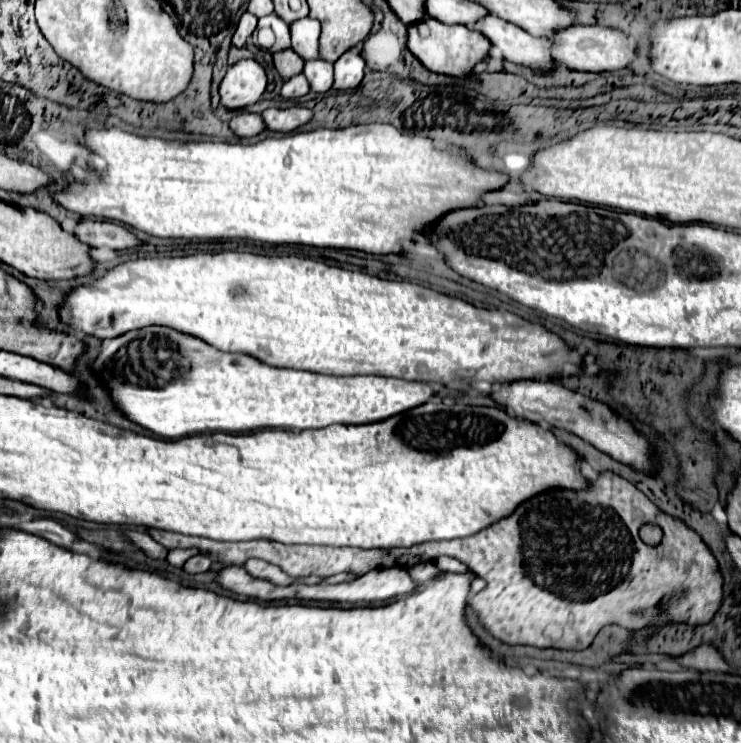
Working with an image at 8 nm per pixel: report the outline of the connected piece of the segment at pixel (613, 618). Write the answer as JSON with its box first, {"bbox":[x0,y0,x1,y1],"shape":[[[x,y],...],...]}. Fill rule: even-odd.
{"bbox":[148,473,722,649],"shape":[[[600,473],[598,479],[588,481],[588,487],[582,489],[582,491],[572,491],[572,489],[562,489],[562,487],[554,487],[554,489],[542,491],[542,493],[530,497],[528,501],[520,503],[520,507],[518,507],[512,515],[508,515],[508,517],[504,517],[504,519],[500,519],[500,521],[488,525],[486,529],[478,531],[478,533],[472,535],[472,537],[452,539],[452,541],[430,541],[430,543],[414,545],[414,547],[410,547],[410,549],[368,549],[368,551],[364,551],[364,549],[354,549],[354,547],[282,545],[282,543],[274,543],[274,541],[224,543],[224,541],[212,541],[212,539],[204,539],[204,537],[186,537],[186,535],[180,535],[180,533],[158,531],[158,529],[150,529],[148,533],[150,533],[150,537],[152,537],[154,541],[158,541],[160,545],[164,545],[166,549],[176,549],[176,547],[180,547],[180,545],[182,545],[184,549],[196,547],[196,549],[200,549],[206,557],[210,557],[212,561],[224,563],[226,567],[244,567],[244,563],[246,563],[248,559],[256,557],[256,559],[264,559],[264,561],[268,561],[268,563],[272,563],[272,565],[278,565],[278,567],[280,567],[286,575],[290,575],[290,577],[310,577],[310,575],[316,575],[316,577],[330,577],[330,575],[336,575],[336,573],[352,573],[352,575],[360,577],[360,575],[364,575],[364,573],[368,573],[368,571],[372,571],[372,569],[378,569],[378,567],[402,567],[402,569],[410,569],[410,567],[414,567],[414,565],[418,565],[418,563],[436,561],[440,555],[458,557],[458,561],[466,563],[468,569],[470,569],[472,573],[476,573],[478,577],[482,577],[482,579],[486,581],[486,587],[484,587],[480,593],[476,593],[474,597],[468,599],[468,607],[472,607],[472,609],[478,613],[478,621],[480,621],[480,625],[482,625],[486,631],[490,631],[492,637],[500,639],[502,643],[520,643],[520,645],[534,645],[534,647],[586,649],[586,647],[592,643],[592,639],[596,637],[596,633],[598,633],[604,625],[616,623],[616,625],[620,625],[620,627],[624,627],[624,629],[640,629],[640,627],[646,625],[646,617],[648,617],[648,623],[656,623],[656,625],[660,625],[660,623],[670,623],[670,621],[692,623],[692,625],[696,625],[696,623],[708,623],[708,621],[712,619],[712,615],[718,611],[718,607],[720,607],[718,603],[722,601],[722,577],[720,577],[720,573],[716,571],[718,565],[716,565],[716,559],[712,557],[710,549],[708,549],[704,543],[700,543],[698,535],[696,535],[692,529],[688,529],[686,525],[678,523],[678,519],[672,519],[670,515],[662,513],[662,511],[660,511],[660,509],[658,509],[658,507],[656,507],[656,505],[654,505],[654,503],[652,503],[644,493],[642,493],[642,491],[638,491],[632,483],[628,483],[626,479],[622,479],[622,477],[614,475],[614,473]],[[648,523],[658,525],[658,527],[664,531],[662,543],[656,545],[656,547],[646,545],[646,543],[640,539],[640,535],[638,535],[640,527],[642,527],[642,525],[648,525]]]}

